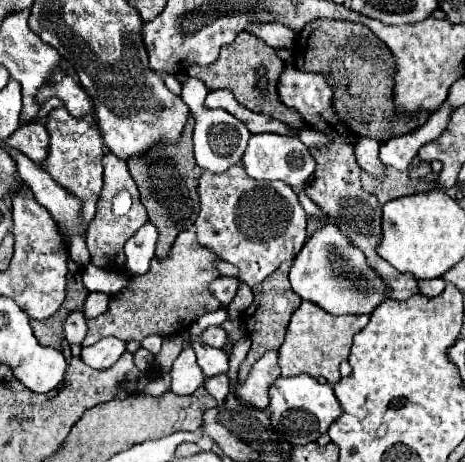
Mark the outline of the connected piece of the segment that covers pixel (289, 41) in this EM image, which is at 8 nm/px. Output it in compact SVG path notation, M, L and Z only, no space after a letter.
M269 22L269 24L247 24L247 32L269 44L271 48L293 48L295 44L295 32L279 22Z

